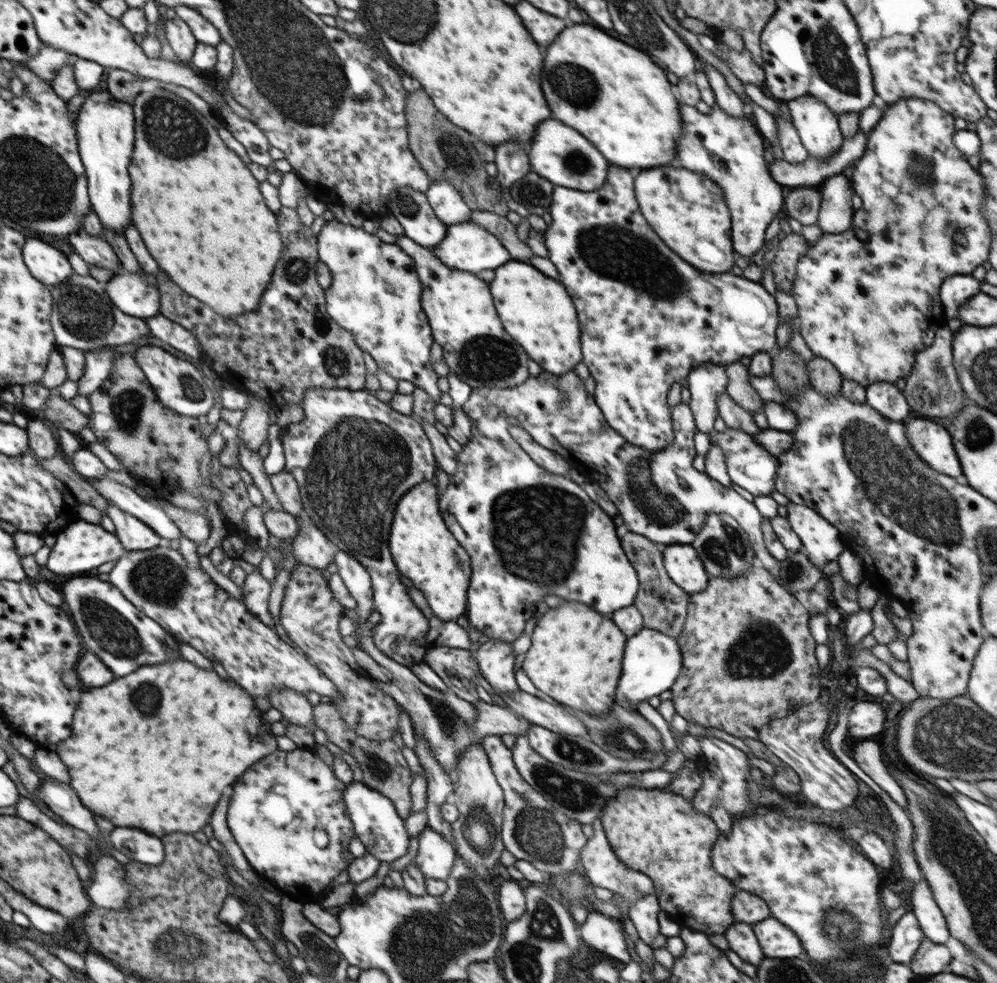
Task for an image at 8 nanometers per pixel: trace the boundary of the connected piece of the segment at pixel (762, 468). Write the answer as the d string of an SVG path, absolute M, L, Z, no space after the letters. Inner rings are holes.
M726 427L724 432L714 430L708 435L709 440L717 444L724 453L727 471L733 484L751 492L755 497L768 496L771 492L774 492L777 470L780 467L779 460L761 444L758 444L751 434L741 429Z

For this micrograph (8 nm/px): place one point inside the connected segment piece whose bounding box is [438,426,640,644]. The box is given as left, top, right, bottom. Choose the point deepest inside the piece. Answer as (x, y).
(523, 528)

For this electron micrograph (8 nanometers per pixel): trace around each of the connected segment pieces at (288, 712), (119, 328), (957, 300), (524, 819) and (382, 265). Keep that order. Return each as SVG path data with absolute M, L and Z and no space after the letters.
M274 690L270 692L271 705L282 713L284 718L290 720L291 724L306 726L314 720L312 705L307 696L294 692L294 690Z
M77 273L58 286L50 287L54 294L54 310L51 324L61 347L92 351L103 346L117 346L133 342L148 334L149 326L145 319L122 312L108 296L105 285L88 274Z
M956 274L944 280L940 289L941 303L948 320L957 318L959 306L971 296L978 294L981 282L971 275Z
M489 734L481 742L505 798L500 835L501 849L506 849L517 860L530 862L534 868L548 876L566 871L580 871L580 851L587 841L582 833L582 825L577 820L568 818L567 813L552 804L543 794L536 792L536 789L521 777L513 762L512 752L504 745L501 736Z
M332 219L331 221L325 222L321 231L317 235L317 245L319 260L328 268L331 273L331 286L325 290L325 305L327 313L342 327L352 333L355 343L361 348L361 350L366 350L372 358L376 361L379 368L382 368L384 372L390 374L397 380L408 380L412 382L415 387L425 390L436 402L440 400L441 390L438 388L437 380L439 376L433 369L432 358L433 353L431 346L434 343L433 334L431 331L431 326L429 325L427 316L424 314L421 305L421 286L420 279L416 275L416 268L413 263L412 257L408 256L396 243L386 243L383 242L379 237L374 234L370 234L362 227L354 227L353 225L344 224L337 219Z

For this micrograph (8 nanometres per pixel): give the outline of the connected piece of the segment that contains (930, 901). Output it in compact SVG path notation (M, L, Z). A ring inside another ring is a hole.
M925 878L914 885L910 902L911 911L916 915L925 936L937 943L946 944L950 940L947 922Z

